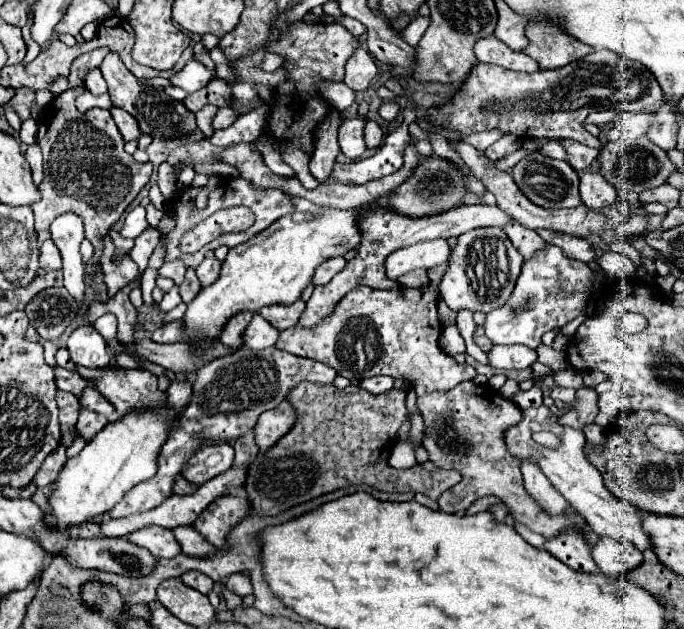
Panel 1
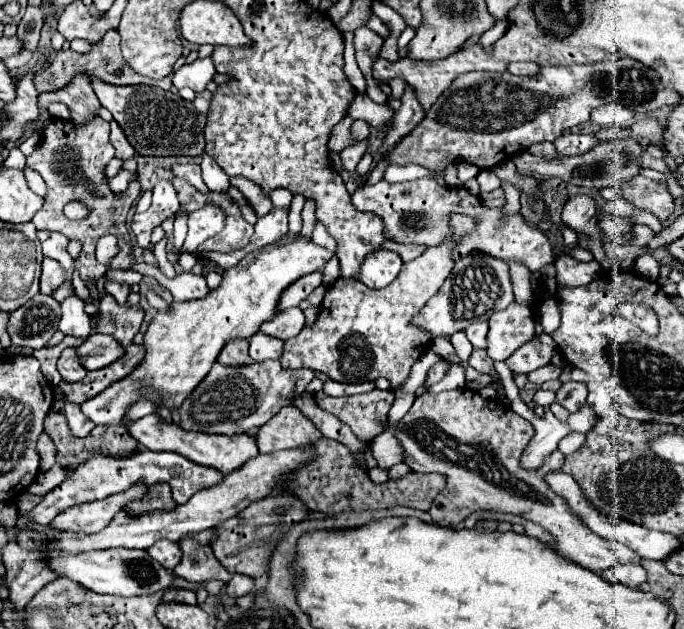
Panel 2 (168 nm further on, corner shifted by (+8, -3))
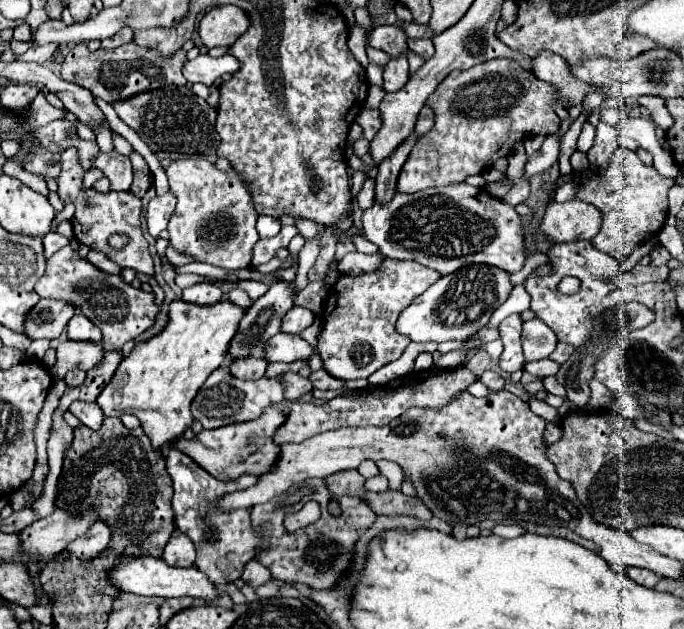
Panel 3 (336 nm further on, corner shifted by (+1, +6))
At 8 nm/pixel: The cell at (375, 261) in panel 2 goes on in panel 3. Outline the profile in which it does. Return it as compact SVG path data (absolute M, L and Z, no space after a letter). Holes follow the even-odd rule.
M350 252L338 262L338 270L342 274L366 274L376 272L382 268L382 262L386 256L382 252L376 254L362 254L362 252Z

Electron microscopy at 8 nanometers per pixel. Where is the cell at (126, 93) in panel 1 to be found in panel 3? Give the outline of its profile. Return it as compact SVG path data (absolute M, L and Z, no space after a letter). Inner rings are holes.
M166 86L158 90L148 90L134 94L126 100L116 100L114 104L116 114L148 144L152 152L184 152L184 154L216 154L216 146L220 138L216 138L214 122L216 110L208 106L208 102L200 96L192 94L192 90Z

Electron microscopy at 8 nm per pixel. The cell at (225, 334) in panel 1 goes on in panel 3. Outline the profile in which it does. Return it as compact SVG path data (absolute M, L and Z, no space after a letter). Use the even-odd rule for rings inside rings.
M234 358L228 364L228 370L238 378L260 378L266 372L266 358Z

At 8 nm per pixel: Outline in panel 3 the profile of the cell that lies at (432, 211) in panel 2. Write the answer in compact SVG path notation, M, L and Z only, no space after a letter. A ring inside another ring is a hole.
M464 182L428 188L418 194L404 194L396 190L394 198L388 204L374 202L372 208L368 208L362 214L362 222L364 222L364 236L372 240L386 258L416 260L424 266L440 270L442 274L456 272L460 266L474 264L474 262L500 266L502 270L508 270L512 274L522 270L522 266L526 264L526 258L530 256L530 252L526 250L522 220L516 208L492 196L486 188L474 188Z

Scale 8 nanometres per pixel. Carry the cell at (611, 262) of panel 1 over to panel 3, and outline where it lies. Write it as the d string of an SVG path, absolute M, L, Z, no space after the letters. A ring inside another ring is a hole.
M570 200L564 204L548 204L540 230L554 242L574 242L592 240L600 232L600 226L602 214L596 206L582 200Z

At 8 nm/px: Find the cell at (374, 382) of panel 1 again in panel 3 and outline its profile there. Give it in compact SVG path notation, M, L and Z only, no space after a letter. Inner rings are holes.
M318 370L318 372L312 372L312 384L314 384L314 388L318 388L318 390L342 390L344 386L346 386L346 382L344 380L338 380L338 378L334 378L332 374L328 376L328 372L326 370Z

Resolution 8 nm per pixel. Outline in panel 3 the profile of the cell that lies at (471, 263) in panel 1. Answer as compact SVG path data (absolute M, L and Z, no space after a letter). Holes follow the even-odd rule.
M470 264L434 282L424 294L420 294L398 318L396 328L400 334L414 342L444 342L466 340L472 332L482 328L492 312L512 292L510 274L498 266Z

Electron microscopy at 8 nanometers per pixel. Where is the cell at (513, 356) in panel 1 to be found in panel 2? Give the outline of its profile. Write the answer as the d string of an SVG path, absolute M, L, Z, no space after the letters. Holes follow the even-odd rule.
M541 333L537 337L533 337L529 343L521 345L509 359L507 365L513 373L531 373L543 365L547 365L551 361L551 357L555 355L557 345L551 339L551 335Z

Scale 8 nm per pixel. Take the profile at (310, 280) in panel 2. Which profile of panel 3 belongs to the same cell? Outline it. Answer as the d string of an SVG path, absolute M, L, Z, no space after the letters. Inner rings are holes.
M278 280L276 284L272 284L270 290L268 290L262 298L258 298L258 300L252 304L252 308L248 310L248 314L242 318L240 330L236 332L236 336L232 338L230 348L228 348L230 356L232 356L232 358L246 358L246 356L258 358L258 356L264 356L264 342L266 342L268 338L272 338L274 334L280 332L280 322L282 322L284 314L294 306L296 294L298 294L298 288L296 288L294 282Z

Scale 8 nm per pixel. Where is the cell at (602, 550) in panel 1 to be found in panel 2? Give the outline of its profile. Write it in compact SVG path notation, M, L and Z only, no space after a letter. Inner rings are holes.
M625 563L625 565L615 565L607 571L603 571L603 577L607 581L613 581L613 583L621 583L621 585L627 585L627 587L639 587L641 583L645 583L647 579L647 573L643 567L639 565L633 565L633 563Z

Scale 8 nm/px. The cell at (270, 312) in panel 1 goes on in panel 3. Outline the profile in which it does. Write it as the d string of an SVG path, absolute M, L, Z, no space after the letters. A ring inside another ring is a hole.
M294 306L282 318L282 330L288 334L300 334L304 328L308 328L312 324L312 320L314 320L312 310L302 308L302 306Z

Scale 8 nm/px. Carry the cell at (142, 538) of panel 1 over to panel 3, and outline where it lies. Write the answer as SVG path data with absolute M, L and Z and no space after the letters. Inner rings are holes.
M176 532L172 534L172 538L168 540L168 546L164 548L164 560L172 566L182 566L182 568L188 568L194 564L194 558L196 558L196 548L194 548L194 542L190 542L188 536Z

